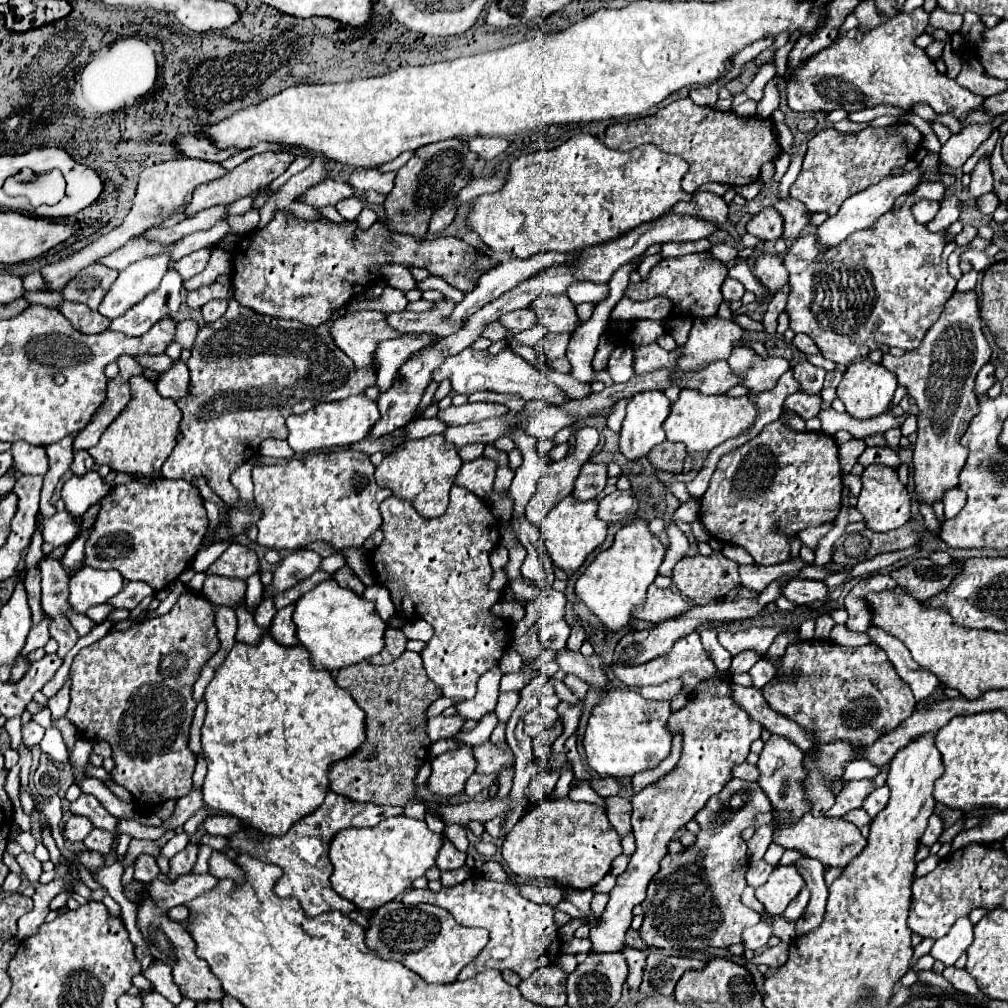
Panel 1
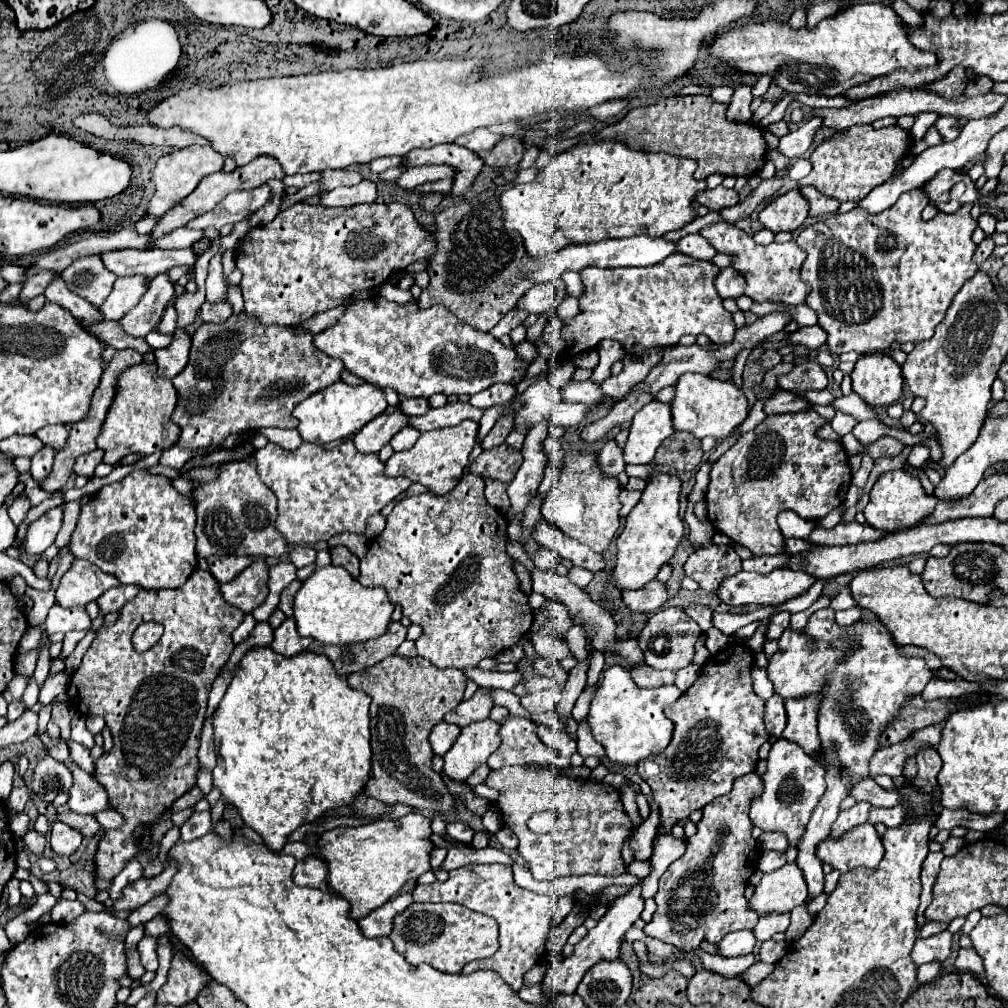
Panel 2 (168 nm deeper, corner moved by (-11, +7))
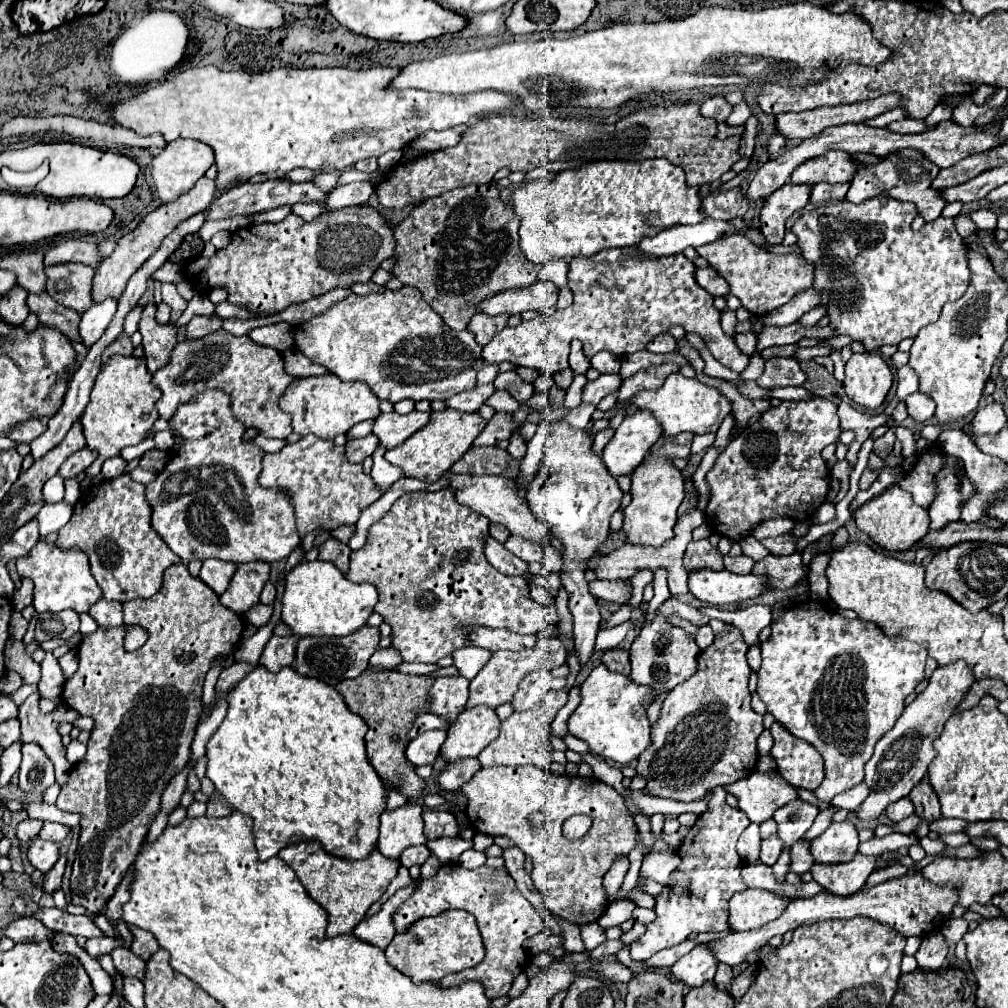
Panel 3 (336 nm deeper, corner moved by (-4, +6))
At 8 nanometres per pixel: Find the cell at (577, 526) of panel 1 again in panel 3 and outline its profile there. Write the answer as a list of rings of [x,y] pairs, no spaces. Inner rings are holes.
[[[556,423],[544,445],[542,469],[526,491],[526,501],[538,521],[548,523],[550,531],[564,545],[564,565],[560,575],[570,599],[568,607],[574,617],[574,645],[580,665],[594,655],[594,641],[600,627],[600,611],[585,580],[586,559],[592,557],[610,535],[610,517],[620,507],[622,489],[608,473],[604,461],[592,451],[592,437],[582,429]]]

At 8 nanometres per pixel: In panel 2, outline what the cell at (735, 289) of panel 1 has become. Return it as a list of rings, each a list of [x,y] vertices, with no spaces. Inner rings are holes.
[[[721,268],[715,276],[715,288],[721,298],[737,298],[743,294],[743,276],[737,276],[735,268]]]

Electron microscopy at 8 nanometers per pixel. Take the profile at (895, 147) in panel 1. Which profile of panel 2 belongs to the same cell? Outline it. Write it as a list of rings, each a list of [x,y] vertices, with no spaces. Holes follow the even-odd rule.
[[[859,126],[849,128],[847,132],[837,132],[829,140],[825,140],[813,154],[811,164],[813,170],[809,176],[799,180],[799,186],[815,186],[825,196],[837,198],[839,202],[847,200],[861,200],[865,198],[875,186],[889,180],[897,162],[909,150],[909,132],[901,130],[899,126],[889,126],[875,130],[873,126]]]

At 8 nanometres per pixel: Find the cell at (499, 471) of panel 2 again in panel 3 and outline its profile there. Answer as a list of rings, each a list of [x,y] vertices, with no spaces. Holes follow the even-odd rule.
[[[470,447],[464,457],[452,465],[450,471],[462,475],[500,475],[512,461],[512,455],[498,447]]]

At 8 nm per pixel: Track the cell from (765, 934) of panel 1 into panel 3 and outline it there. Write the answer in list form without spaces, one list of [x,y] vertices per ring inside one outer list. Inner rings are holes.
[[[698,943],[672,967],[670,975],[672,979],[686,983],[688,987],[698,987],[706,981],[712,981],[716,967],[718,961],[716,957],[712,957],[712,949],[708,949],[708,943]]]

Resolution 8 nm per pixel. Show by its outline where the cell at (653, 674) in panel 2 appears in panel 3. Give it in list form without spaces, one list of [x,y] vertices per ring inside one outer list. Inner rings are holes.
[[[610,649],[602,655],[602,663],[616,673],[624,673],[626,677],[630,675],[630,659],[628,659],[628,651],[624,649]]]

